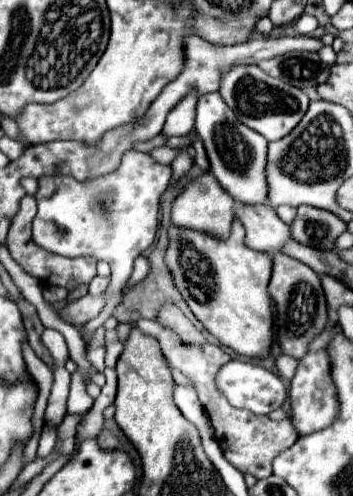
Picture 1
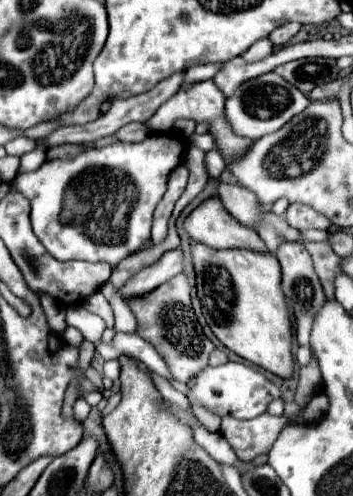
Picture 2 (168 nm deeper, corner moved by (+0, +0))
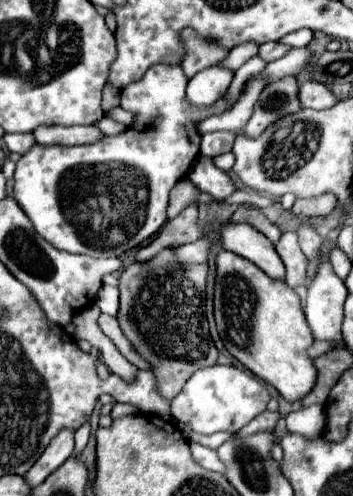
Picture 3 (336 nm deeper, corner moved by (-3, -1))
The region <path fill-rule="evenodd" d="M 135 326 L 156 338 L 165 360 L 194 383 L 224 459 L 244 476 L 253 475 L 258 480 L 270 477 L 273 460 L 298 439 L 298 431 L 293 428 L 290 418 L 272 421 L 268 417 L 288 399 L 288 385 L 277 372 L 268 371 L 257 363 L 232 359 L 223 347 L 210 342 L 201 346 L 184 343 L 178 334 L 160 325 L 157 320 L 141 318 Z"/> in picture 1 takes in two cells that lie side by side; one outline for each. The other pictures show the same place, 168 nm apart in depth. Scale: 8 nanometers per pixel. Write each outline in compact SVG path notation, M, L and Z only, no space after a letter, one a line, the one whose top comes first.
M141 318L135 322L135 326L144 331L146 335L156 338L165 360L194 383L198 399L208 415L214 430L214 437L221 448L224 459L234 465L244 476L253 475L258 480L270 477L273 460L280 452L286 451L295 444L298 439L298 431L293 428L290 418L272 421L268 415L256 415L252 411L237 409L229 404L216 384L217 373L221 367L232 361L223 347L210 342L202 343L201 346L184 343L178 338L178 334L169 330L169 327L160 325L157 320Z
M232 359L217 373L216 384L229 404L237 409L249 410L256 415L268 415L283 405L288 399L288 385L275 371L268 371L262 365Z

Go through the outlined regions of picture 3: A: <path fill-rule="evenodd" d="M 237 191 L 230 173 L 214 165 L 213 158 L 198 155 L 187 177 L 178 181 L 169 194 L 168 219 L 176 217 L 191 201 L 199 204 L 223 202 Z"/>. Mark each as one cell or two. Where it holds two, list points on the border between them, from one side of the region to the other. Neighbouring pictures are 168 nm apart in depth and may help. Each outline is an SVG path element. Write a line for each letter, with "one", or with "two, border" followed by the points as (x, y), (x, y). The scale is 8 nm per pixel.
A: two, border (187, 177), (197, 188), (204, 191), (213, 200)

